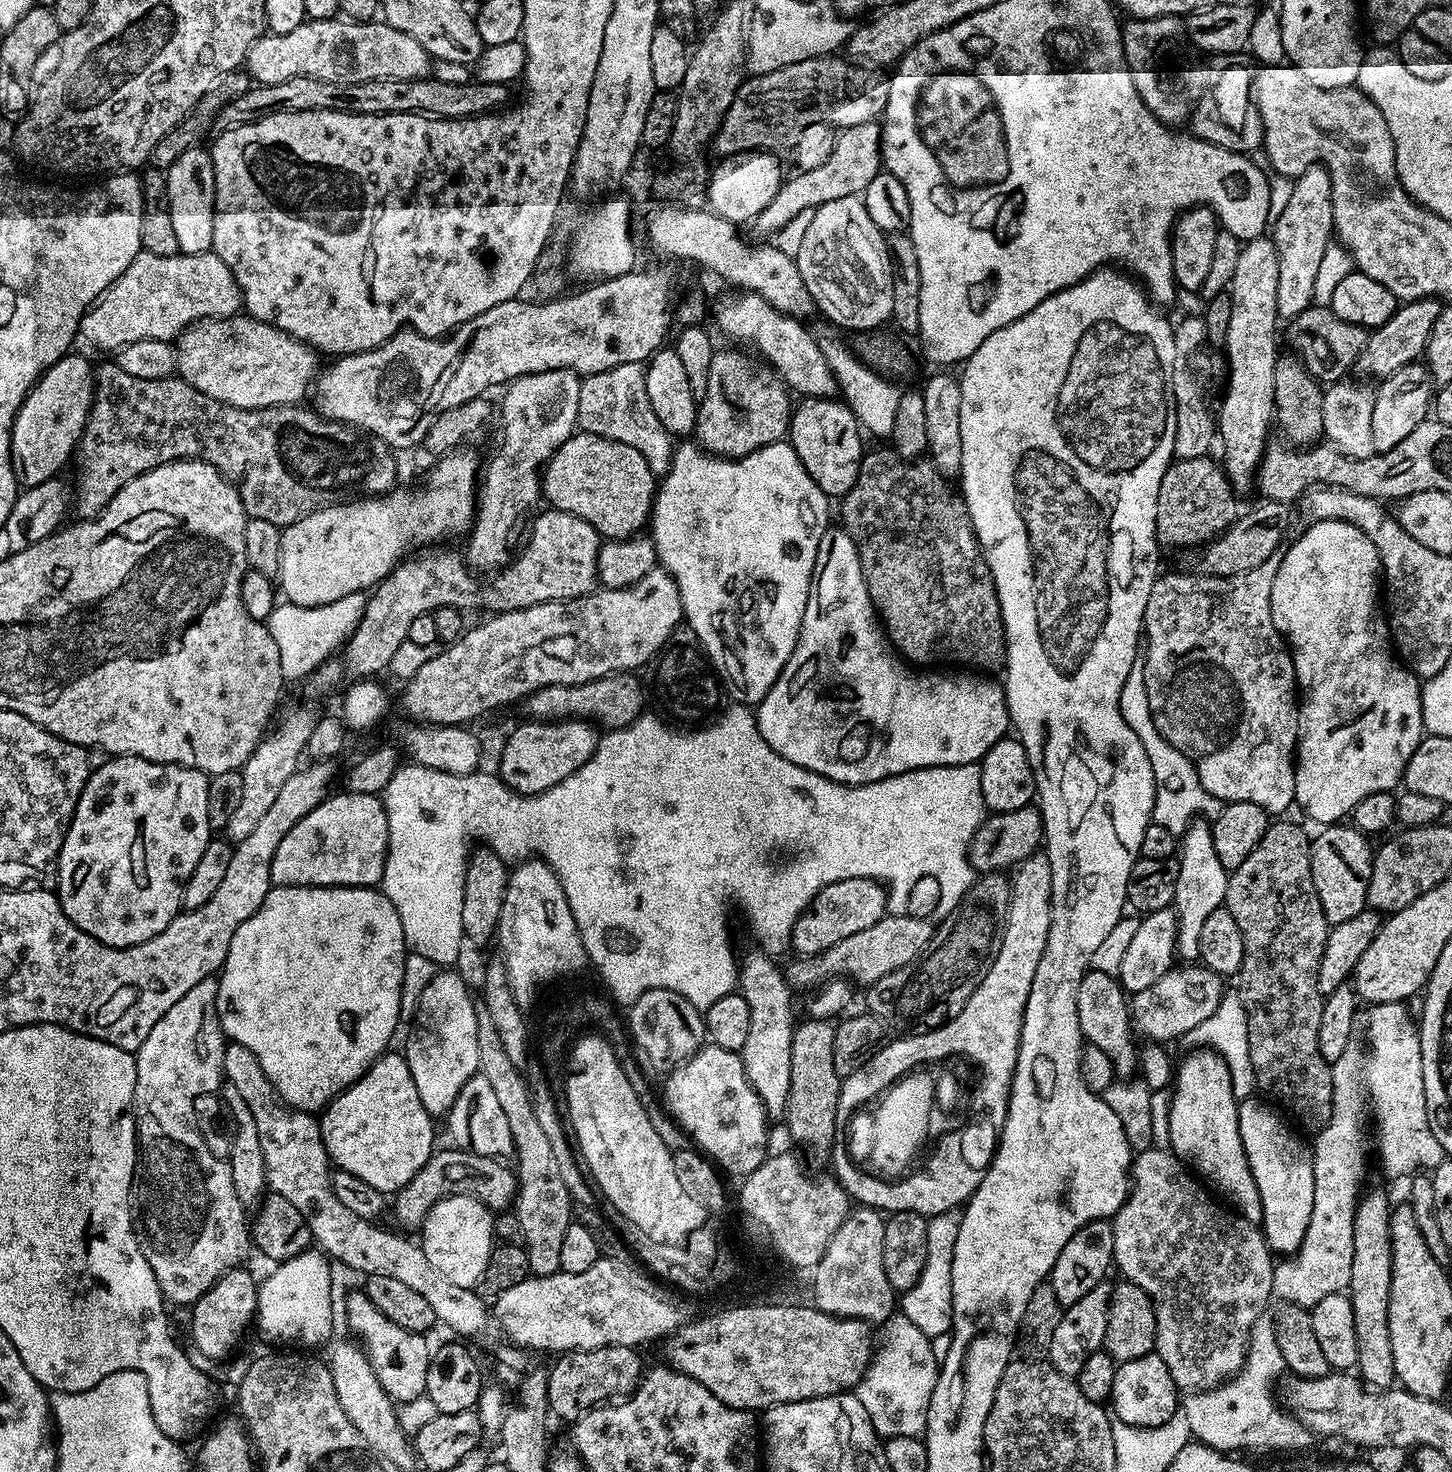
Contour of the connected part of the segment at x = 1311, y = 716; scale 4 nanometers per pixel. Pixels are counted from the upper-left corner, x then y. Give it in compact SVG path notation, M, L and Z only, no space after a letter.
M1323 520L1317 524L1307 525L1304 533L1287 545L1282 562L1278 566L1278 574L1274 574L1274 590L1270 590L1270 610L1274 618L1274 626L1284 637L1291 653L1292 661L1296 667L1296 686L1298 689L1298 730L1300 739L1296 742L1296 799L1297 805L1304 807L1304 812L1312 820L1317 820L1317 825L1327 826L1343 821L1351 813L1362 798L1369 794L1379 792L1392 792L1404 779L1404 767L1406 762L1414 754L1414 750L1420 745L1425 735L1424 719L1422 718L1422 706L1420 705L1421 681L1407 667L1402 666L1401 661L1394 655L1394 645L1388 630L1388 621L1382 611L1382 569L1378 550L1370 538L1362 530L1354 525L1341 520Z

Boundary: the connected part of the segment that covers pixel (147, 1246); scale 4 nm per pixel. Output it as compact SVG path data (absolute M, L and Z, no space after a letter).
M209 978L198 982L198 986L193 986L187 994L182 994L182 998L178 998L178 1002L174 1002L174 1006L170 1006L170 1010L166 1010L166 1014L162 1014L162 1018L158 1018L158 1022L154 1022L154 1030L150 1030L150 1034L146 1034L146 1042L142 1042L142 1046L134 1054L136 1058L134 1115L136 1118L136 1139L138 1141L136 1173L132 1175L132 1198L130 1201L134 1209L134 1231L137 1240L140 1241L140 1249L146 1258L146 1262L150 1262L150 1270L154 1270L154 1278L158 1278L158 1286L165 1301L172 1303L173 1300L174 1303L185 1304L185 1306L195 1304L196 1299L202 1294L206 1294L206 1290L210 1290L210 1286L214 1286L214 1282L222 1273L227 1272L229 1268L237 1267L243 1261L240 1259L247 1254L248 1248L250 1252L250 1224L246 1216L244 1220L246 1206L240 1201L234 1190L234 1178L230 1174L228 1161L210 1154L210 1150L200 1133L200 1127L196 1124L197 1098L215 1093L224 1080L226 1037L216 1013L216 995L219 985L219 979Z

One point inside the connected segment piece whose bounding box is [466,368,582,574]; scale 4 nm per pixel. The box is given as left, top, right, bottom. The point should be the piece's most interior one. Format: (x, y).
(539, 412)

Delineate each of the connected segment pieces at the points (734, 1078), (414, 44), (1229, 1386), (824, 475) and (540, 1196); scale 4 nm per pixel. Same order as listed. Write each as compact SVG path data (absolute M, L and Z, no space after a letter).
M709 1043L697 1050L685 1064L679 1064L667 1073L665 1080L668 1081L664 1084L662 1100L672 1119L687 1133L691 1143L703 1155L715 1161L725 1173L733 1172L736 1178L743 1178L750 1175L766 1159L766 1153L769 1151L767 1148L770 1117L746 1078L741 1053L722 1050L716 1044Z
M347 18L305 19L295 30L290 30L290 34L265 34L256 39L248 51L246 71L260 86L278 86L278 82L290 82L290 78L311 76L335 84L386 78L423 80L430 72L430 57L416 39L410 38L410 34L402 34L402 30L394 30L394 26L383 22L357 22Z
M1268 1314L1259 1316L1248 1336L1248 1353L1239 1372L1216 1388L1183 1397L1182 1407L1190 1422L1191 1439L1225 1454L1262 1452L1266 1448L1290 1452L1310 1447L1314 1441L1312 1431L1281 1406L1274 1395L1274 1385L1284 1371L1284 1359L1282 1350L1278 1350L1273 1317Z
M826 396L804 398L795 405L790 421L790 443L798 454L806 474L830 498L843 498L854 486L860 469L860 457L866 445L860 441L862 427L855 413L844 402Z
M482 1002L476 1005L476 1017L480 1067L478 1075L490 1081L494 1095L498 1097L498 1103L506 1113L506 1123L509 1124L512 1135L514 1161L516 1160L514 1171L518 1185L514 1211L520 1223L519 1239L526 1250L528 1270L533 1276L552 1276L560 1271L558 1253L562 1250L566 1230L574 1222L574 1203L561 1179L553 1147L538 1123L525 1073L514 1066L514 1062L510 1062L506 1049L502 1047L502 1038L498 1038L498 1030L494 1030L494 1022L490 1022L490 1014Z

